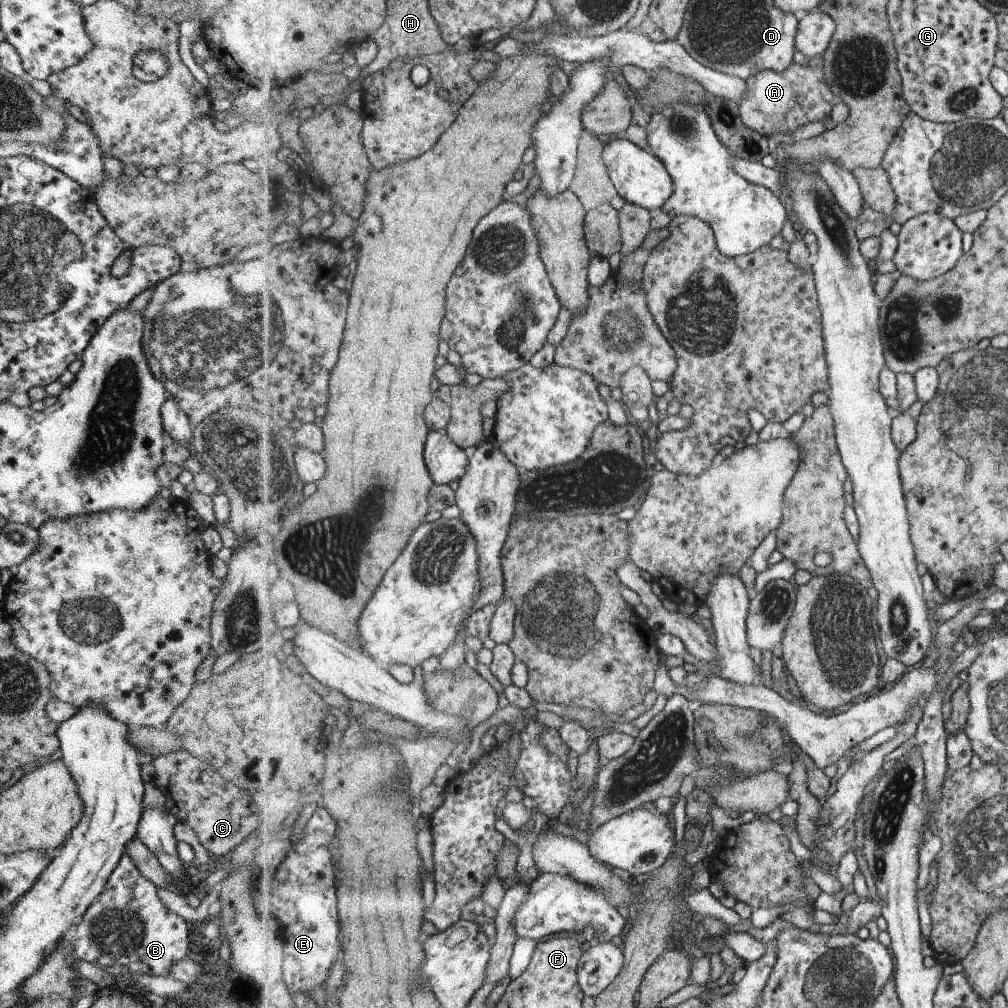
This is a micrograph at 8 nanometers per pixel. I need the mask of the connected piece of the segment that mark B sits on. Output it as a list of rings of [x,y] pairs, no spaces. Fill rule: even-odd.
[[[123,853],[108,876],[104,889],[97,898],[93,899],[69,931],[62,936],[62,940],[66,940],[69,944],[75,958],[85,960],[97,967],[109,968],[117,964],[127,966],[130,972],[137,975],[167,975],[171,965],[184,959],[188,947],[192,947],[189,939],[191,934],[185,921],[163,907],[155,890],[156,886],[146,879],[136,869],[132,859]]]

